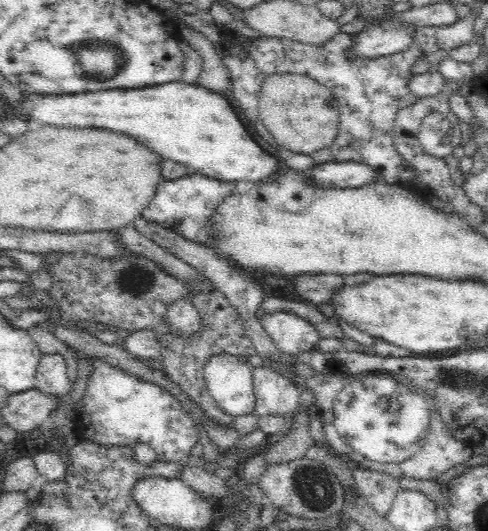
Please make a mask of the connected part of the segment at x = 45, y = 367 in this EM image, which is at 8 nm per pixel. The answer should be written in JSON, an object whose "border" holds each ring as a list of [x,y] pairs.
{"border":[[[45,355],[41,357],[35,377],[35,389],[45,395],[53,396],[57,400],[57,405],[53,411],[58,411],[62,399],[68,395],[72,389],[72,383],[67,378],[67,365],[61,355]]]}

